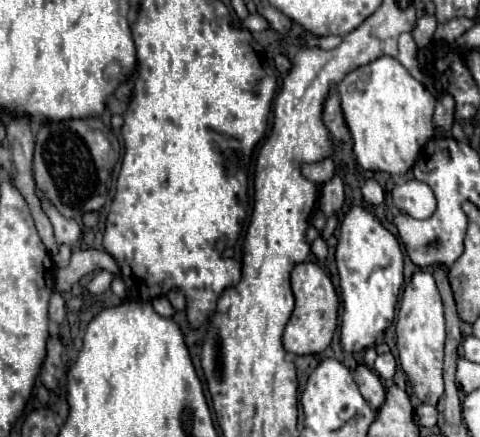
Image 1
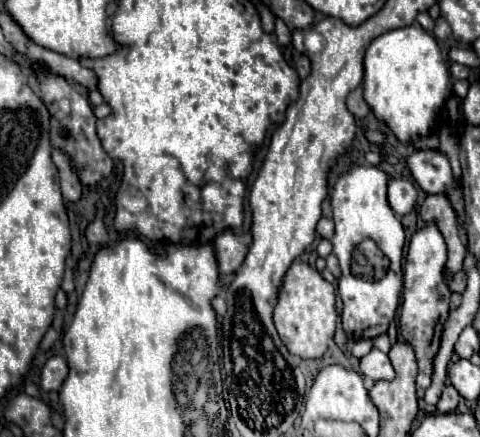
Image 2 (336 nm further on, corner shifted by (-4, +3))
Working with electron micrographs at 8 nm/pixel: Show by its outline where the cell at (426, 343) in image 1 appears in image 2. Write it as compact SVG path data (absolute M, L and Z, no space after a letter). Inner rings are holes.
M427 224L423 230L415 232L409 242L409 254L403 268L403 290L399 332L403 342L407 342L417 356L419 374L417 374L417 396L423 398L425 390L431 386L433 376L433 358L441 344L441 326L449 314L449 296L451 290L443 278L443 268L447 260L447 248L441 232L435 224Z

